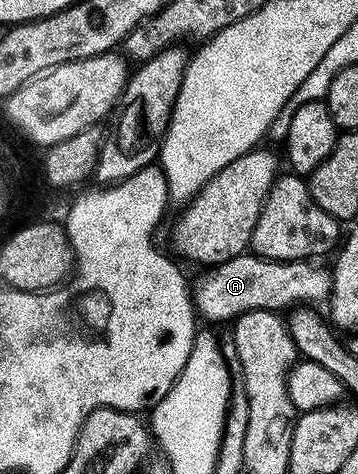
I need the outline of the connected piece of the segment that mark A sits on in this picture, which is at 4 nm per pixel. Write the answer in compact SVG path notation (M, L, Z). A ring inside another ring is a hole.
M252 252L241 253L235 259L212 266L209 273L192 290L196 312L209 321L232 322L252 309L289 311L294 307L309 307L313 301L328 302L333 291L333 279L328 268L312 260L269 261Z

